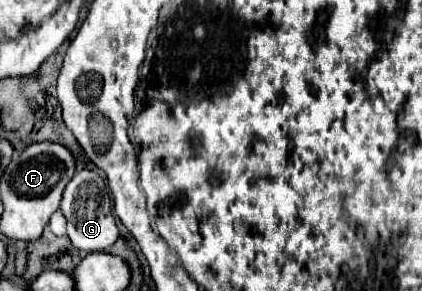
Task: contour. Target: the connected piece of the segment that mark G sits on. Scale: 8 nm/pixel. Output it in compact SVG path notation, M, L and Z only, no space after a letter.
M81 170L67 184L61 200L61 214L67 218L67 236L77 250L83 252L103 252L115 244L119 238L117 222L111 214L111 198L109 186L105 186L105 178L91 170Z

